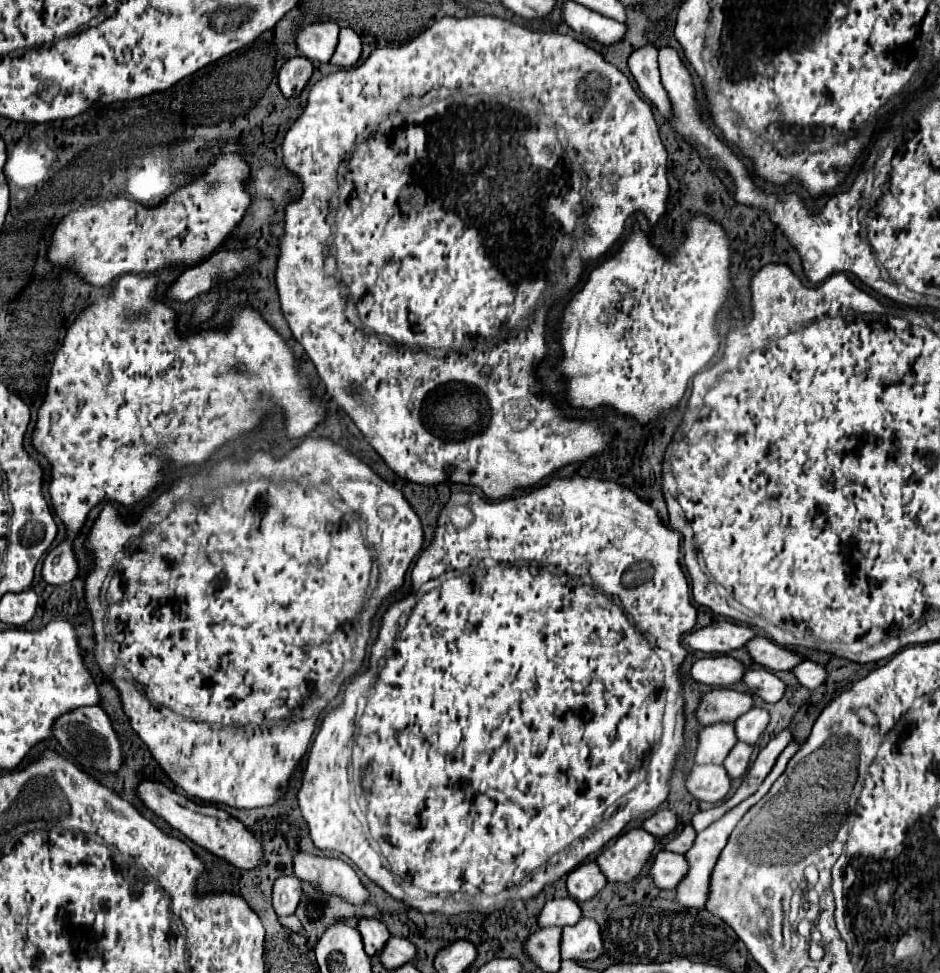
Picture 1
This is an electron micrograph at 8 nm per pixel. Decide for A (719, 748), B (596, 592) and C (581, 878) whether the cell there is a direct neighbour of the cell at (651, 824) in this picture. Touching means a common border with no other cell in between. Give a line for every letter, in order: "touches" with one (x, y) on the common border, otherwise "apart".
A: apart
B: touches (649, 813)
C: apart

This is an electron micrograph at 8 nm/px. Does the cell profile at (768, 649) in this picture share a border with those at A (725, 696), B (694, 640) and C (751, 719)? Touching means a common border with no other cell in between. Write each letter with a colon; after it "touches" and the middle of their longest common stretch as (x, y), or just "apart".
A: apart
B: touches (749, 640)
C: apart

